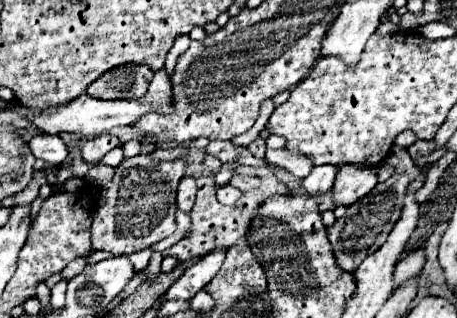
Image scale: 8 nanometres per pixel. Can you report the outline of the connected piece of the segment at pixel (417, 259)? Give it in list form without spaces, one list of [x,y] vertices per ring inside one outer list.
[[[416,249],[416,251],[410,251],[402,261],[398,261],[396,269],[394,269],[394,289],[398,285],[402,285],[406,279],[418,275],[424,267],[424,251],[422,249]]]

